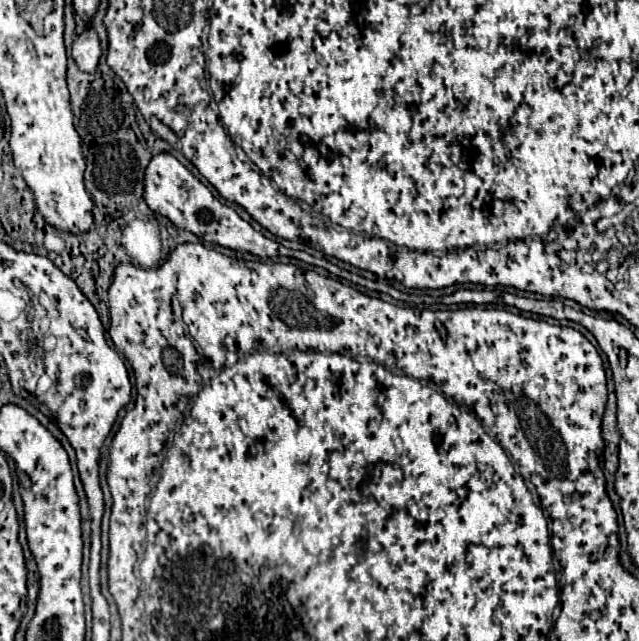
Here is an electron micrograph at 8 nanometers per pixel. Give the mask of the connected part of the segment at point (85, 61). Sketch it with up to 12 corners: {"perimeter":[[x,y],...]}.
{"perimeter":[[97,34],[77,36],[71,48],[79,70],[93,72],[99,56]]}

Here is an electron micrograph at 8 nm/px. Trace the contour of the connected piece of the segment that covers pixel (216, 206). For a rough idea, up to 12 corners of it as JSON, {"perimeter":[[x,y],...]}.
{"perimeter":[[153,156],[143,200],[201,240],[261,258],[297,258],[409,300],[325,258],[285,248],[241,220],[175,156]]}

